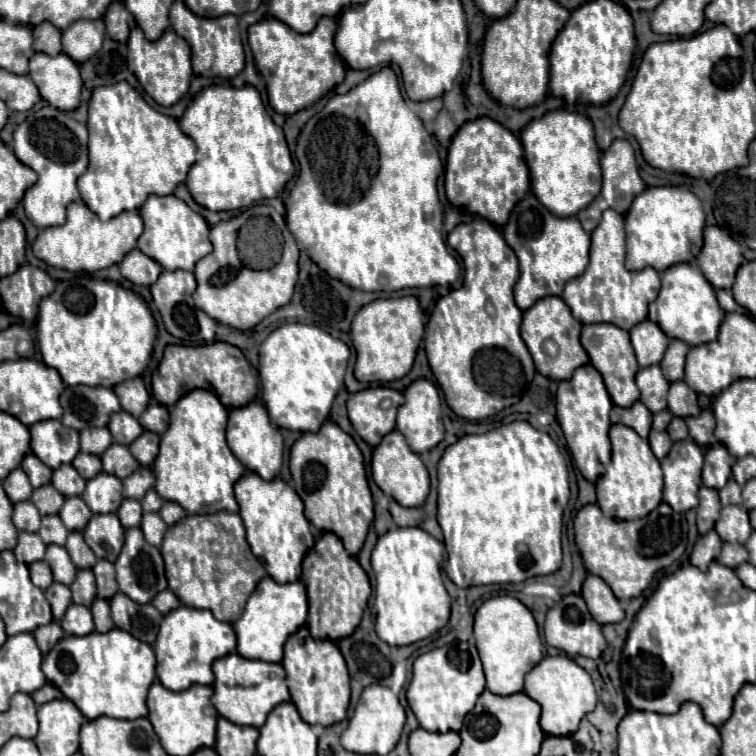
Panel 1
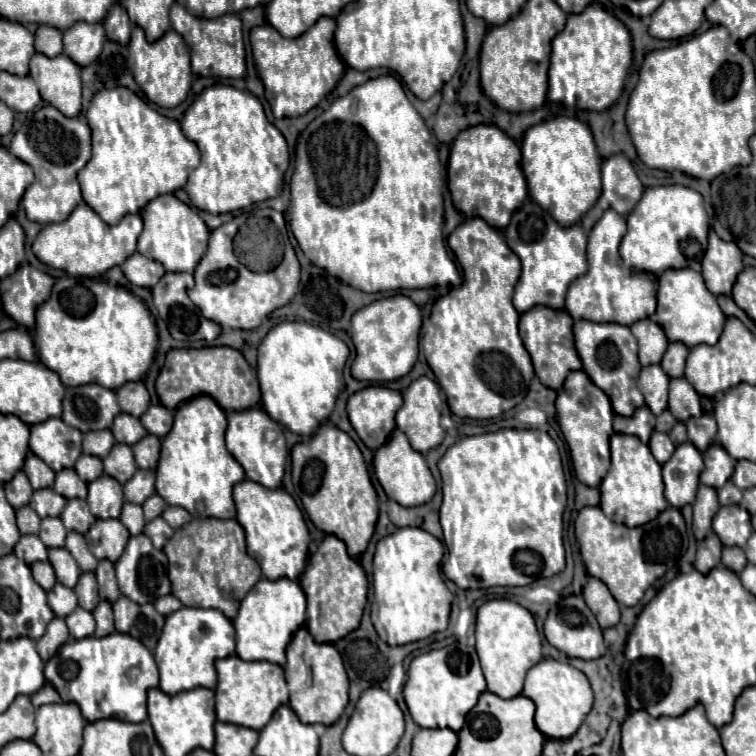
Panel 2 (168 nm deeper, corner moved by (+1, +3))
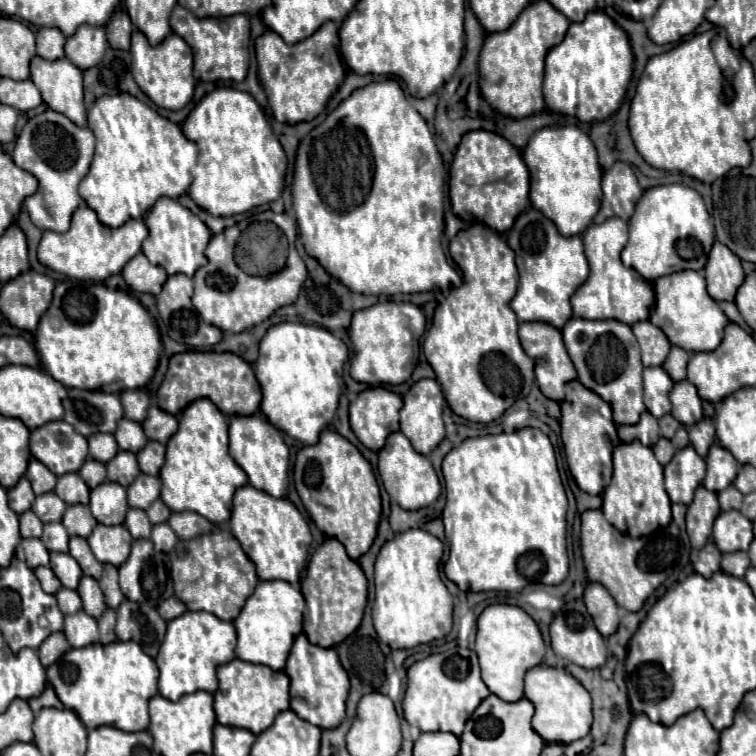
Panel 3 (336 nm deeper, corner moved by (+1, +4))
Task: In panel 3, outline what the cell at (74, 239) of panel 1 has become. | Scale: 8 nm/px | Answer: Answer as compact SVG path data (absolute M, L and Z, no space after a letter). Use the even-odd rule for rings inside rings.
M80 205L72 215L72 225L66 233L44 231L42 241L38 245L38 261L48 269L68 275L70 279L102 283L106 277L120 273L124 263L128 263L132 255L140 253L146 235L148 229L142 219L128 219L128 223L124 223L122 227L112 229L100 223L90 207Z

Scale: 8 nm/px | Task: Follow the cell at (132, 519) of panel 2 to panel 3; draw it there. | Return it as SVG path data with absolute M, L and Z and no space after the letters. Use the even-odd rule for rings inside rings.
M128 509L128 515L126 515L124 525L128 527L128 531L130 531L130 535L132 535L134 539L148 539L148 537L150 537L152 523L150 523L146 511Z

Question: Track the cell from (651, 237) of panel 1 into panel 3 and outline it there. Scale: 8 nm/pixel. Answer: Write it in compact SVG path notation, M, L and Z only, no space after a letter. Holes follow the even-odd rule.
M681 183L646 189L632 219L628 219L628 229L630 239L622 251L622 263L636 269L646 281L684 269L702 271L714 243L712 221L700 193Z

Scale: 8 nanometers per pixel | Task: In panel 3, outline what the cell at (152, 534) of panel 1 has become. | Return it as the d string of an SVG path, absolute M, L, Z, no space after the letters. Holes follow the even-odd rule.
M158 523L158 525L154 525L150 539L152 539L156 551L162 551L162 553L168 553L168 551L178 543L178 537L176 537L176 533L168 527L168 523Z

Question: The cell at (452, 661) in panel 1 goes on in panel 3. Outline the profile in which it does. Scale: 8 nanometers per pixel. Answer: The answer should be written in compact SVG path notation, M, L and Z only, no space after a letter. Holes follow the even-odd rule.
M454 651L434 653L422 661L416 661L408 669L404 719L410 725L416 725L420 731L450 731L460 737L464 723L470 719L480 701L488 695L490 691L480 679L476 653L472 653L470 657L460 657Z

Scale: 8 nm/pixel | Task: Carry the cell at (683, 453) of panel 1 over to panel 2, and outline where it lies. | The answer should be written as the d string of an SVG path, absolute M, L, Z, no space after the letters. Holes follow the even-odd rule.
M684 442L676 448L672 458L662 464L662 476L664 476L664 496L674 508L682 508L686 504L692 504L698 490L698 476L702 472L702 454L692 448L690 442Z

